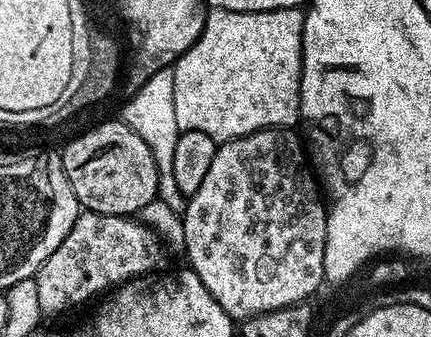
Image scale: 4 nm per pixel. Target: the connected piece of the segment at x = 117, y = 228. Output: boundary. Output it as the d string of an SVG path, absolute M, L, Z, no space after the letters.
M81 213L74 228L70 228L70 236L66 236L66 240L62 240L62 244L58 244L54 252L50 252L50 256L40 265L39 272L34 276L38 284L41 315L64 314L67 310L76 310L79 306L86 305L91 298L99 299L132 279L151 275L151 270L159 268L160 261L164 258L164 250L166 251L166 246L160 235L135 217L122 214Z

